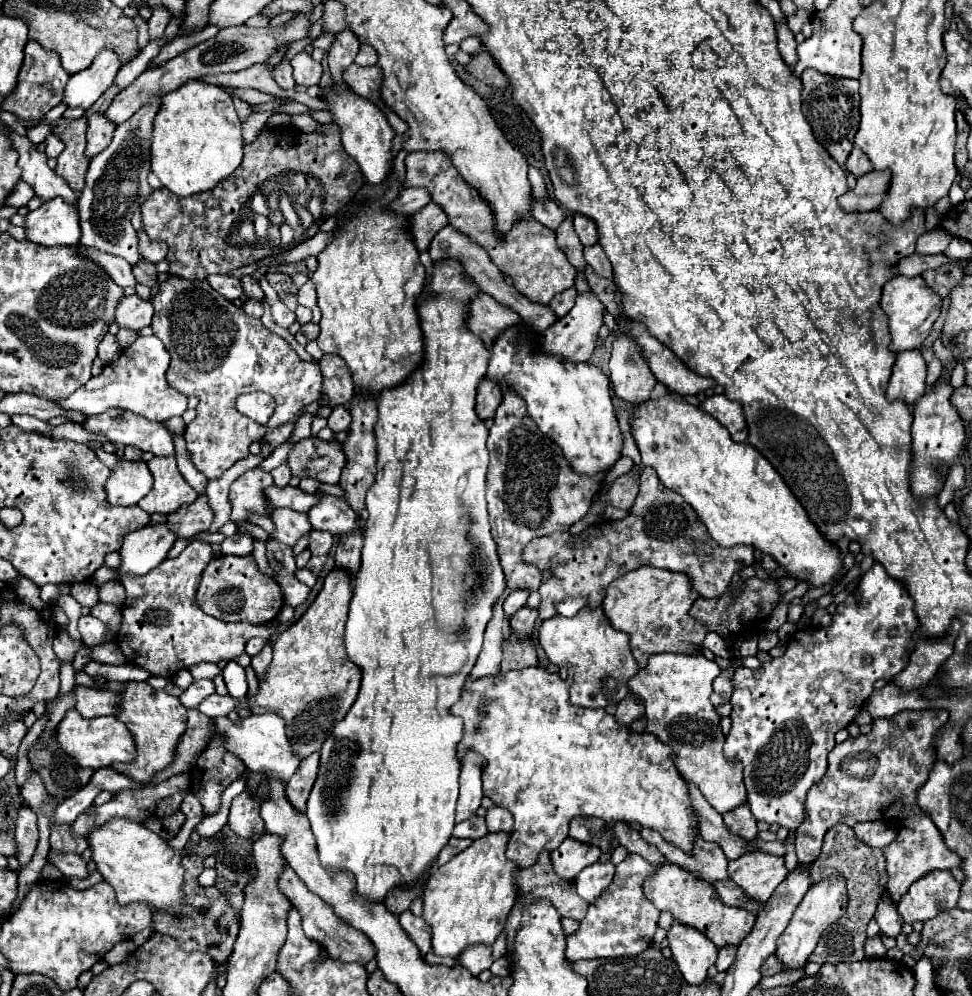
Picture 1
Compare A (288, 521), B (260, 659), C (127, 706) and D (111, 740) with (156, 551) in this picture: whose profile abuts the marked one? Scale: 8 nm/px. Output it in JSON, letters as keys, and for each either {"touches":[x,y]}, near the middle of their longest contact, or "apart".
{"A":"apart","B":"apart","C":"apart","D":"apart"}

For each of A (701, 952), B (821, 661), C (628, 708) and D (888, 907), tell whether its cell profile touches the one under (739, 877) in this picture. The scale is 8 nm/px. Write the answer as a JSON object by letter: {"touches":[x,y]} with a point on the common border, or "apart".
{"A":"apart","B":"apart","C":"apart","D":"apart"}

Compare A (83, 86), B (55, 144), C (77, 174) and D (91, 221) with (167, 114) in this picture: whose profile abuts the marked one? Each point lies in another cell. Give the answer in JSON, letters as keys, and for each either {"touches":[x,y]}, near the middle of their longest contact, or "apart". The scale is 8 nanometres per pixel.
{"A":"apart","B":"apart","C":"apart","D":{"touches":[150,134]}}

